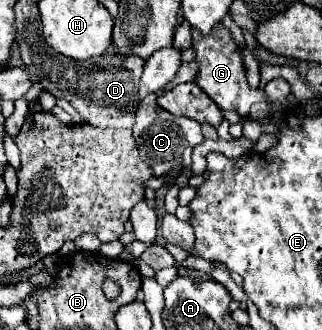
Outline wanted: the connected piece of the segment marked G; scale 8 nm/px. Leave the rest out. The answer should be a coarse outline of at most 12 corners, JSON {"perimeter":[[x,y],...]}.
{"perimeter":[[223,25],[193,31],[197,85],[223,111],[268,101],[249,89],[241,49]]}

